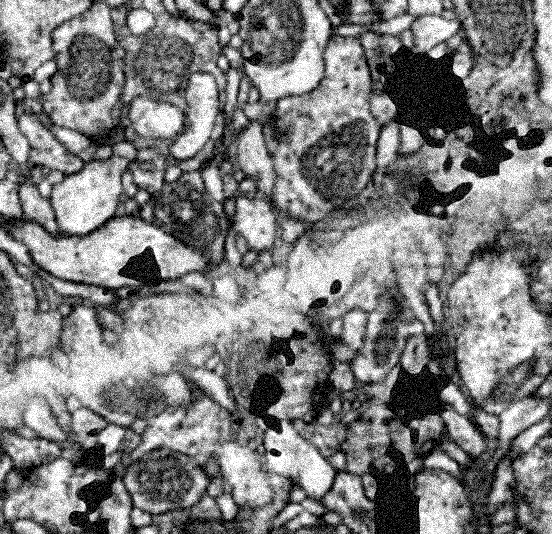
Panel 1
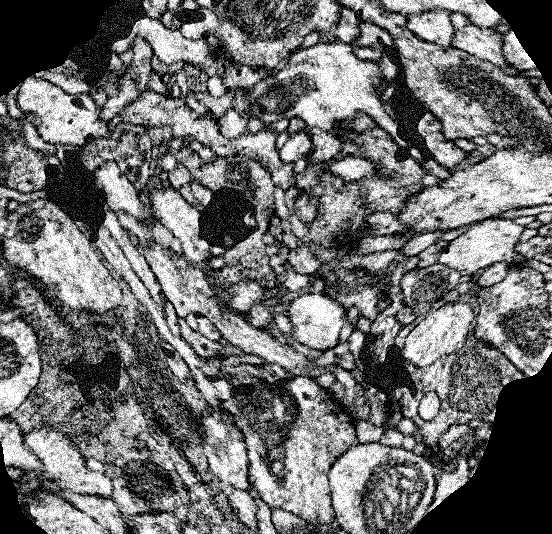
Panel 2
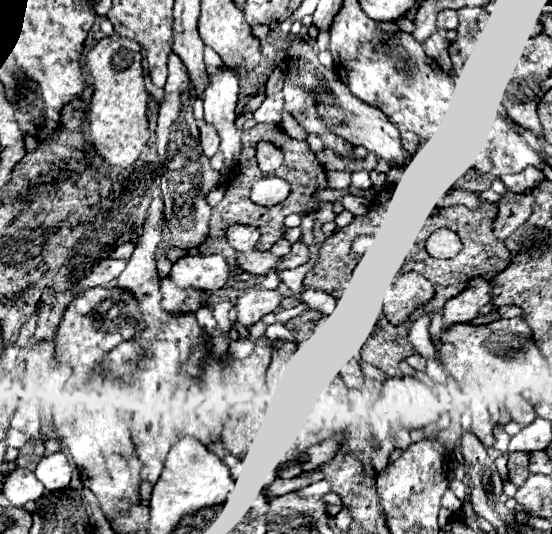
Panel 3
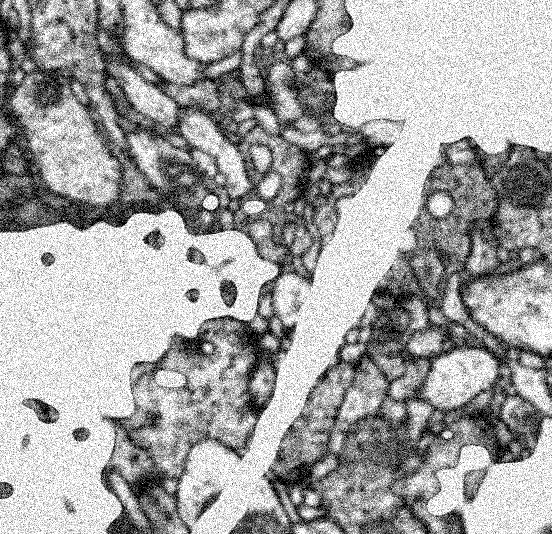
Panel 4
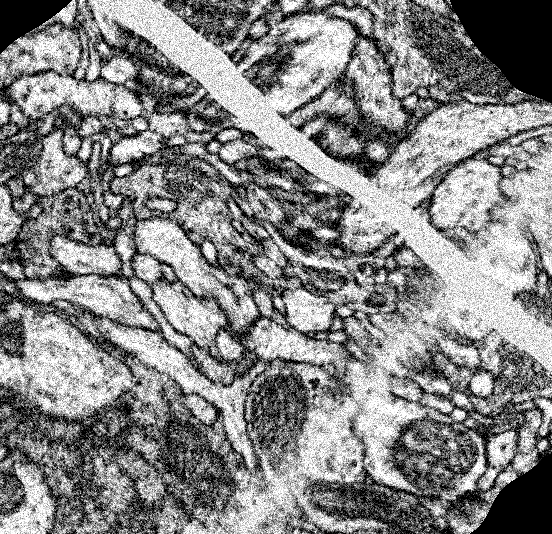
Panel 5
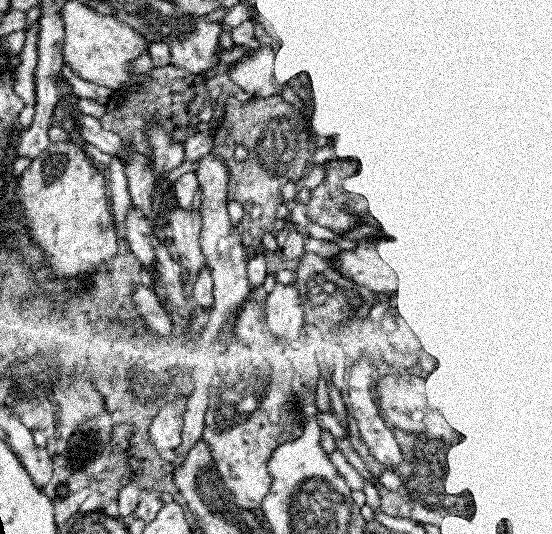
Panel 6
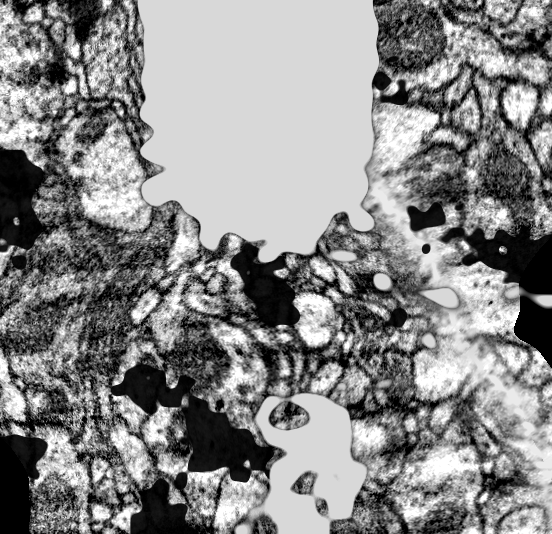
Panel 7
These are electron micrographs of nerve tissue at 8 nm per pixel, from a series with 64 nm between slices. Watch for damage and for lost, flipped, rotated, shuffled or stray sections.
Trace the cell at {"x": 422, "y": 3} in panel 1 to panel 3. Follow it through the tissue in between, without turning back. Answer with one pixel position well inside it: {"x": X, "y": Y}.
{"x": 19, "y": 487}

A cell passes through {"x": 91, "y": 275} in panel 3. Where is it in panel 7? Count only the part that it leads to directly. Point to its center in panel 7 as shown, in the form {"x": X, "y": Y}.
{"x": 147, "y": 304}

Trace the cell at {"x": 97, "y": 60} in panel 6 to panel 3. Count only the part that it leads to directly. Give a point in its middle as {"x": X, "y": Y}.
{"x": 219, "y": 23}

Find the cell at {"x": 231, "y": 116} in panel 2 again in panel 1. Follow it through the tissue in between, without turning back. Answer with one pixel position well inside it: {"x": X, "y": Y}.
{"x": 287, "y": 453}

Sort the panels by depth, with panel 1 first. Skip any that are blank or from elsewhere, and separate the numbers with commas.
1, 6, 5, 2, 7, 4, 3

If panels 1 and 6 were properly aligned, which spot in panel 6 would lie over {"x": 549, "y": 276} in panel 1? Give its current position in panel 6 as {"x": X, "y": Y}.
{"x": 14, "y": 285}

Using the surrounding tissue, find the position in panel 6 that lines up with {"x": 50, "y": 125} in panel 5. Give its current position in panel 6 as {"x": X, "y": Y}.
{"x": 213, "y": 13}

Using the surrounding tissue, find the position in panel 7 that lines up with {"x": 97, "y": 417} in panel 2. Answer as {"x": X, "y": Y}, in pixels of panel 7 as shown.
{"x": 32, "y": 340}

